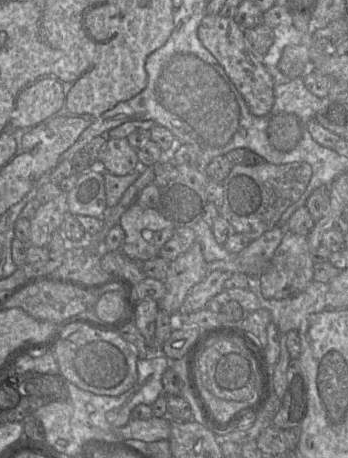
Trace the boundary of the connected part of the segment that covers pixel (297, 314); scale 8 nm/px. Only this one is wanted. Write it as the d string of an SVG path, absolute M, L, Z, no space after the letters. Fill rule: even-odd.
M253 277L249 289L255 293L263 308L271 313L271 321L282 334L290 330L298 330L302 321L325 307L329 283L313 280L302 292L292 294L283 299L265 298L259 286L259 277Z

